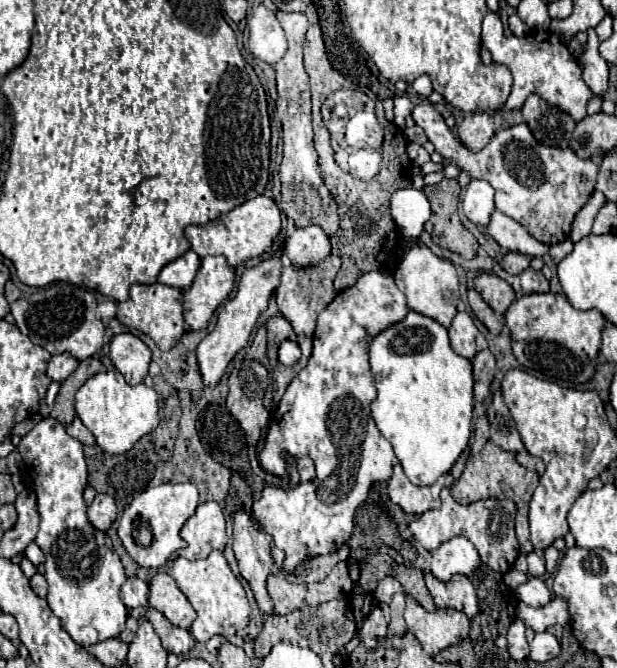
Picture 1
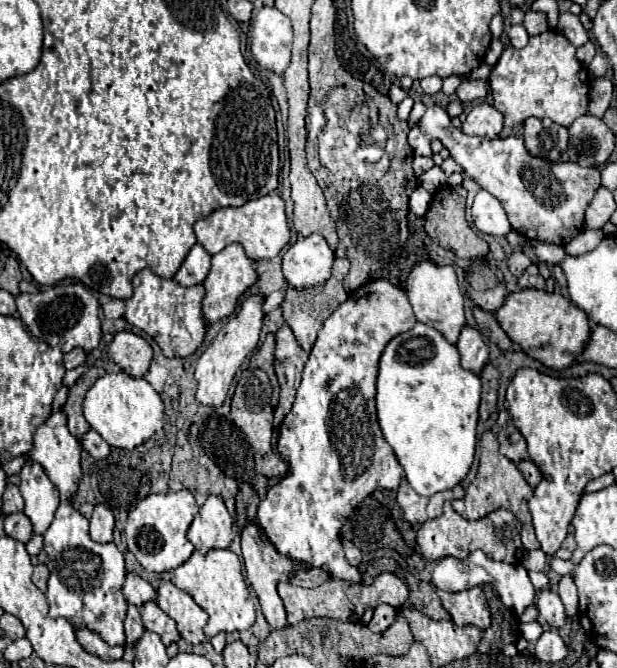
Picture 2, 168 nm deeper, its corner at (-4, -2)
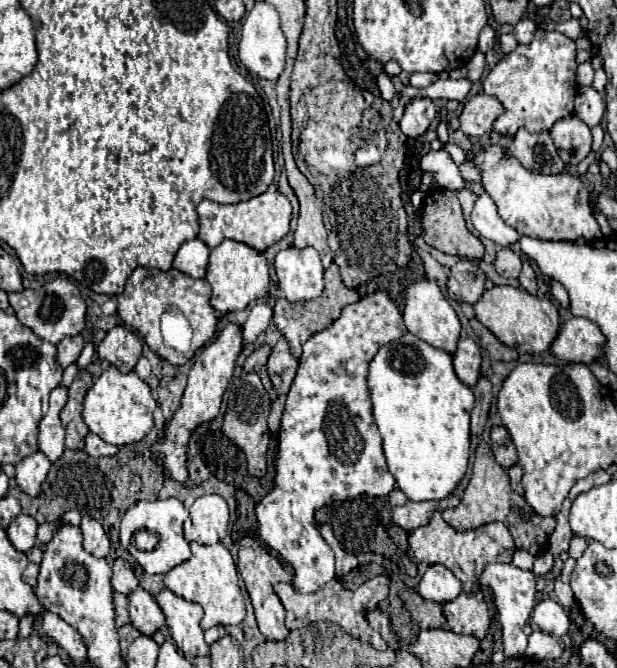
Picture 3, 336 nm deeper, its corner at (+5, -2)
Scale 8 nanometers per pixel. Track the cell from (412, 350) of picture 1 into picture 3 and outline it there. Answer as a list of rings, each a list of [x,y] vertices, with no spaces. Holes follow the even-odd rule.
[[[406,333],[378,351],[368,385],[386,465],[400,491],[412,501],[448,497],[468,469],[470,413],[474,407],[472,389],[460,383],[452,369],[452,355]]]

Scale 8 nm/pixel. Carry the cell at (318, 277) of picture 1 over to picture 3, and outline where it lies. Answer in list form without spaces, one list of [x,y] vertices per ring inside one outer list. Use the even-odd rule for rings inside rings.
[[[332,263],[326,273],[324,273],[324,281],[326,281],[326,287],[324,287],[324,293],[318,297],[318,299],[312,299],[308,303],[288,303],[286,299],[278,299],[276,305],[274,305],[274,325],[278,327],[278,331],[288,339],[290,343],[290,351],[296,359],[300,359],[302,355],[302,345],[316,333],[324,331],[326,327],[330,327],[342,313],[342,309],[350,303],[356,303],[360,299],[360,295],[354,291],[354,289],[348,289],[344,283],[342,283],[342,277],[340,277],[340,271],[336,267],[336,263]]]

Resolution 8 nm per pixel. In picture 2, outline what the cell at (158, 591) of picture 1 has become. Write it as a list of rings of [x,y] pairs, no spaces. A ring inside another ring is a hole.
[[[165,581],[157,589],[155,603],[177,621],[177,631],[187,643],[203,643],[203,627],[207,623],[207,613],[193,601],[193,597],[177,589],[171,581]]]

